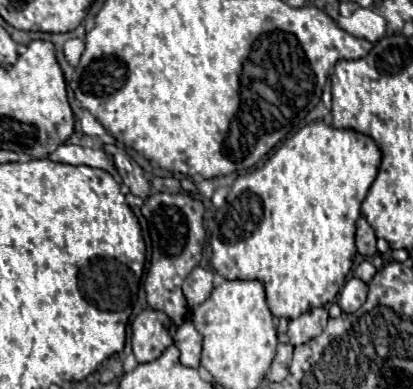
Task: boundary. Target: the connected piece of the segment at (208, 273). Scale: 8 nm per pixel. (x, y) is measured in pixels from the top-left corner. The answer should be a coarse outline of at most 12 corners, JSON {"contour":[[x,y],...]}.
{"contour":[[196,267],[182,291],[190,307],[200,305],[212,291],[214,271]]}

